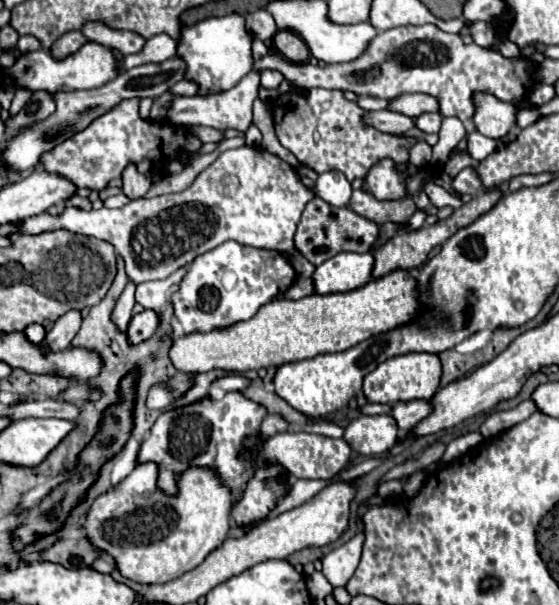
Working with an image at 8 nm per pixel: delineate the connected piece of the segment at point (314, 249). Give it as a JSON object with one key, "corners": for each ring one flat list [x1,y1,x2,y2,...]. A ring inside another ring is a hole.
{"corners":[[314,197,302,213,294,241,296,241,296,249,310,263,320,265,326,259,334,257,336,253,342,253,342,251,366,253,366,251,370,251,376,237,378,237,378,225,374,225,372,221,356,215,354,211,350,211,346,207,332,207,326,201,322,201,320,197]]}

